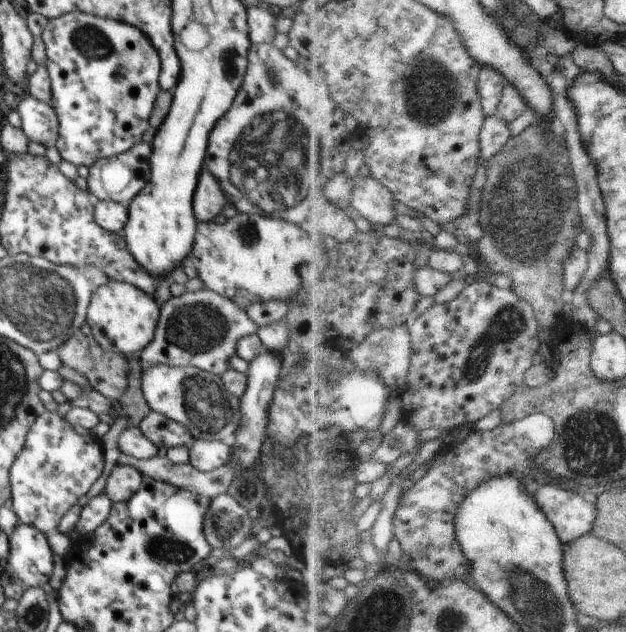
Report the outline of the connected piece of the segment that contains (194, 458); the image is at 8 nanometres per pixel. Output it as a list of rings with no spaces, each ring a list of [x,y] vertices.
[[[197,439],[189,448],[189,463],[199,471],[212,472],[223,467],[231,451],[225,442]]]

